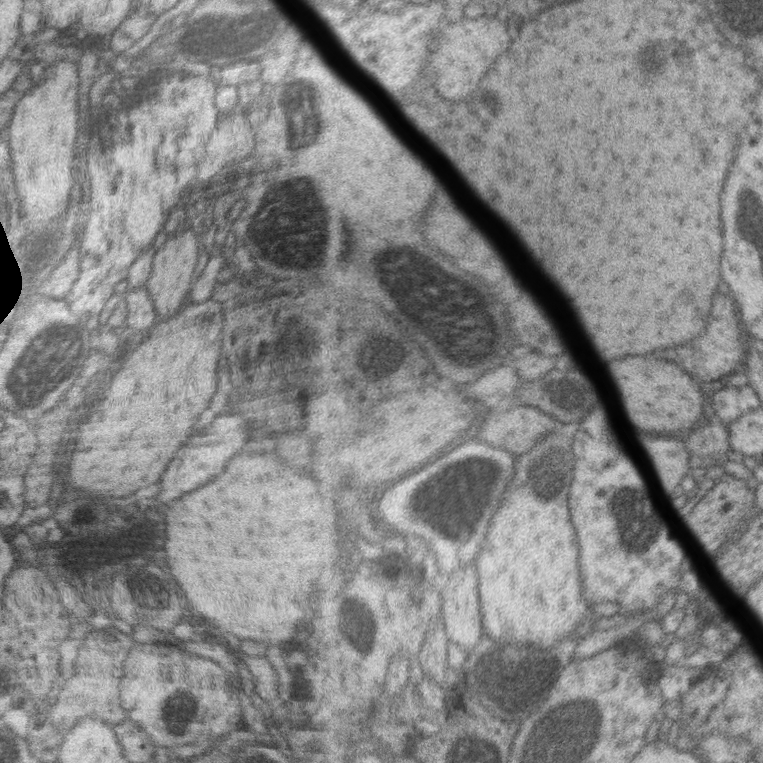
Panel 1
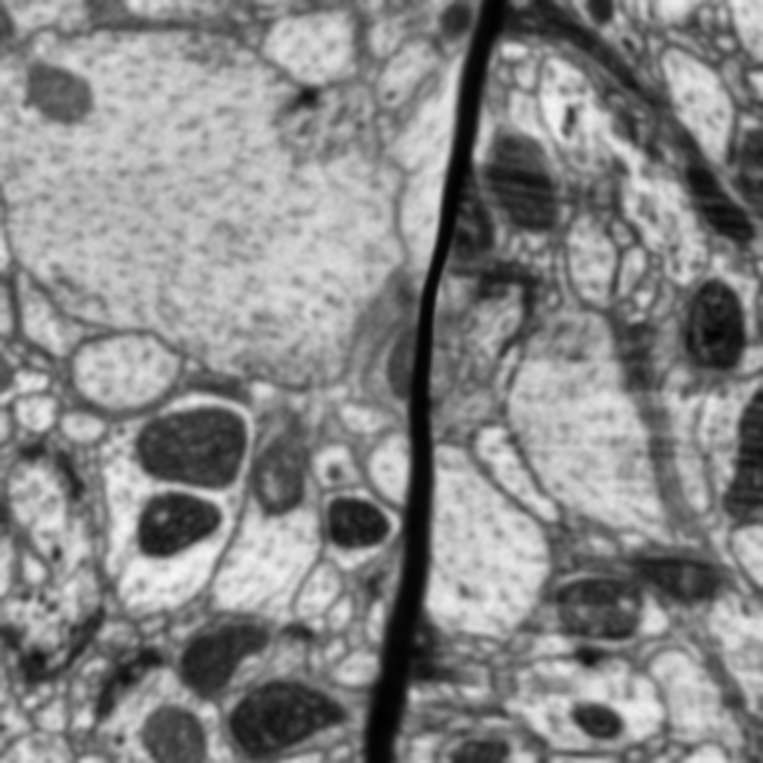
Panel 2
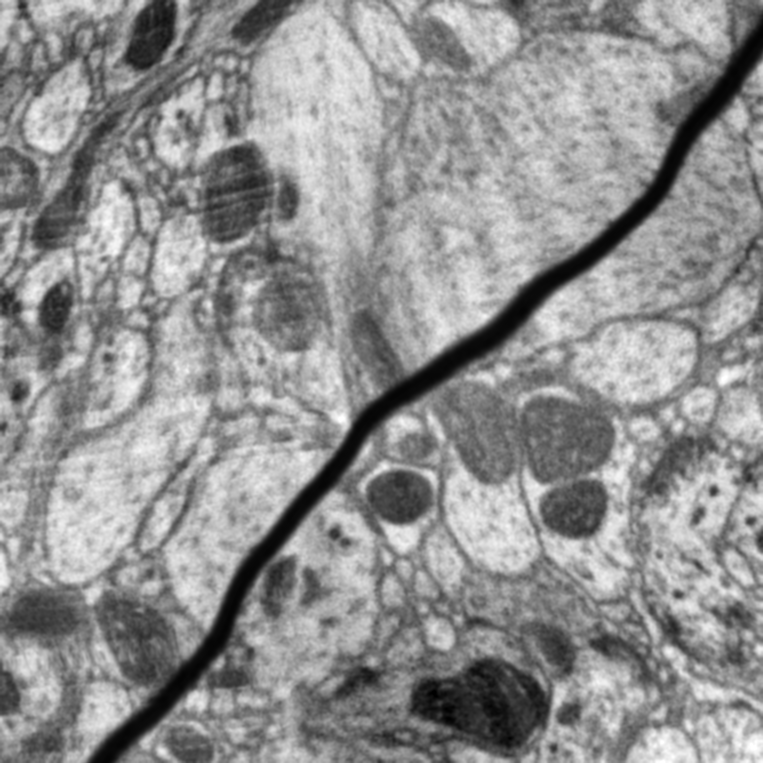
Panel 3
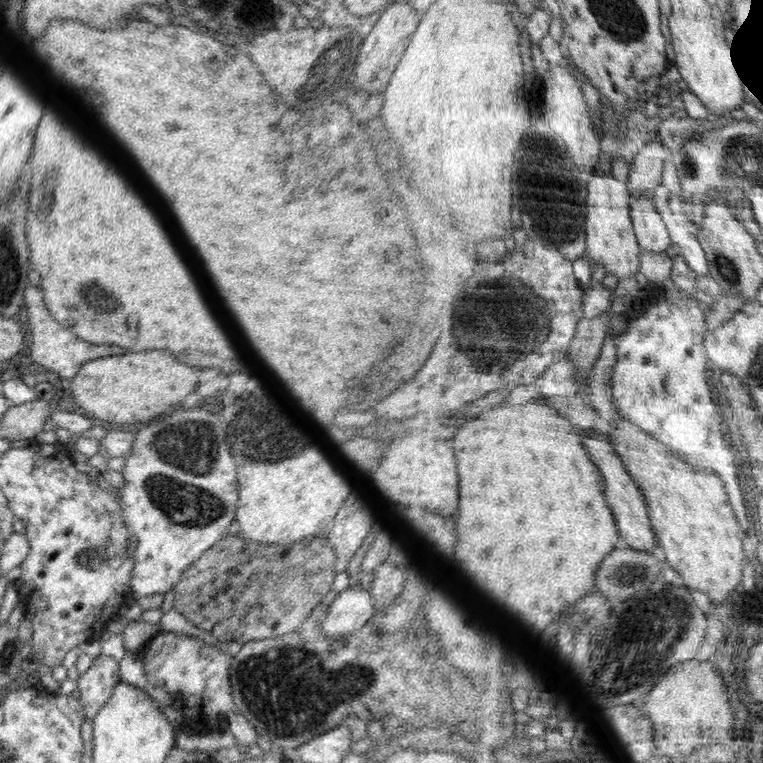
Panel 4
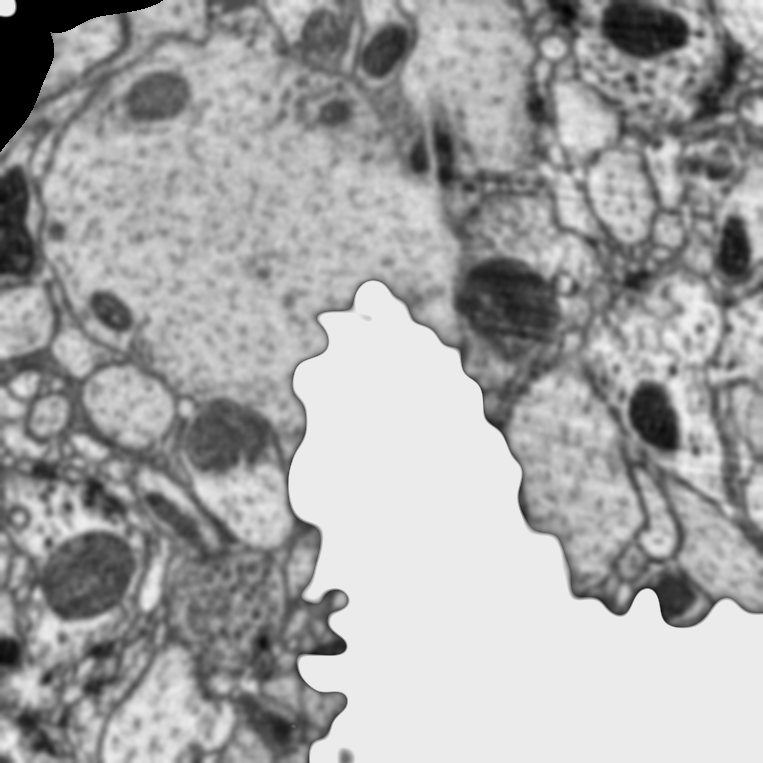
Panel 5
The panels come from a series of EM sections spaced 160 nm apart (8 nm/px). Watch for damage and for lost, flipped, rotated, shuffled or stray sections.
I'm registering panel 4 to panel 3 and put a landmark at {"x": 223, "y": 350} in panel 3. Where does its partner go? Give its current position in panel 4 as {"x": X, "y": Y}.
{"x": 567, "y": 349}

